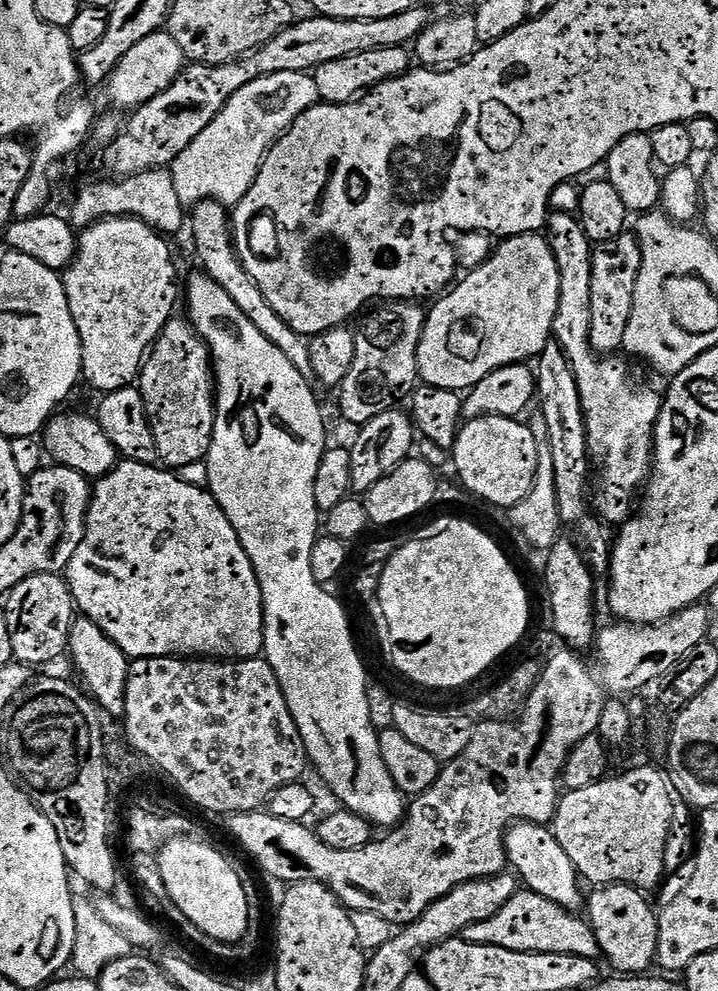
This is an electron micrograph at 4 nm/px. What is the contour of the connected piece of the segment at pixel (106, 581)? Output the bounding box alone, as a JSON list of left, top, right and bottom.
[66,459,264,658]

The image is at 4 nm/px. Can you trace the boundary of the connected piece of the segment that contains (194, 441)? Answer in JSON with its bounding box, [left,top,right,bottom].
[138,319,216,460]

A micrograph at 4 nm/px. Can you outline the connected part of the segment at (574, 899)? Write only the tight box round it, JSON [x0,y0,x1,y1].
[504,820,582,910]

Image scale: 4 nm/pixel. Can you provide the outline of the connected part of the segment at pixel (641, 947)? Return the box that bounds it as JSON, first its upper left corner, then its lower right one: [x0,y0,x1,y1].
[587,882,658,974]

